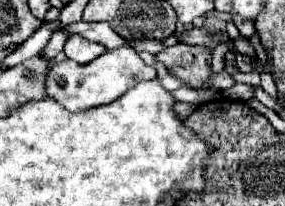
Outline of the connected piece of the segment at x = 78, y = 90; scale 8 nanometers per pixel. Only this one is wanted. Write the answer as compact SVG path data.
M117 48L113 52L105 52L97 60L83 64L83 66L77 62L71 62L71 60L63 60L61 64L55 64L55 62L51 62L51 64L53 64L53 68L49 72L47 92L69 112L81 112L81 110L93 108L93 106L109 104L109 102L117 100L127 88L131 88L133 82L153 80L157 77L156 70L145 64L133 48Z

